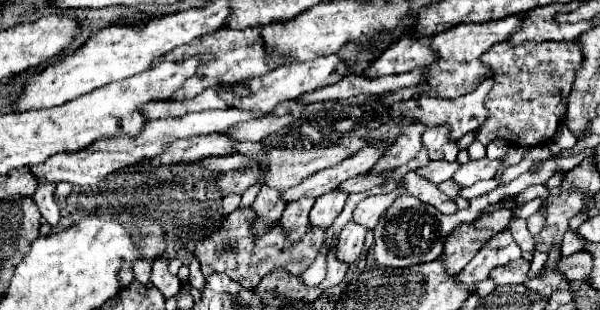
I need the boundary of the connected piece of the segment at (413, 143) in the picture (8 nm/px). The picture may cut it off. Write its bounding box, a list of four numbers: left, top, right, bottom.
[373,123,425,173]

